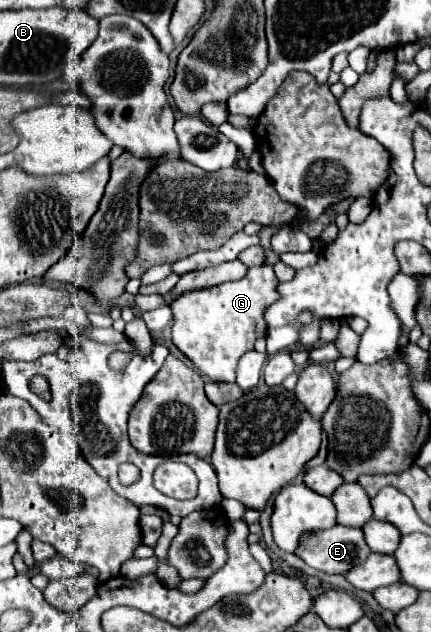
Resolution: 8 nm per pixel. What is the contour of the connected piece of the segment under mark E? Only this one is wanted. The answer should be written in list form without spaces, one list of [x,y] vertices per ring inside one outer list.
[[[334,525],[328,531],[310,533],[302,539],[296,555],[324,573],[348,573],[370,555],[362,529]]]

